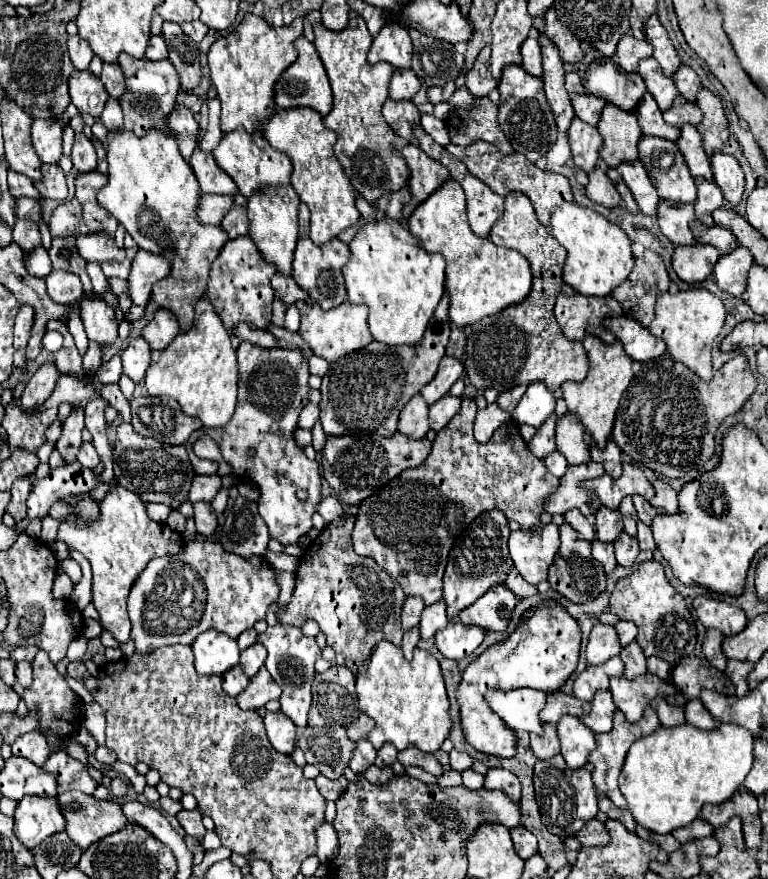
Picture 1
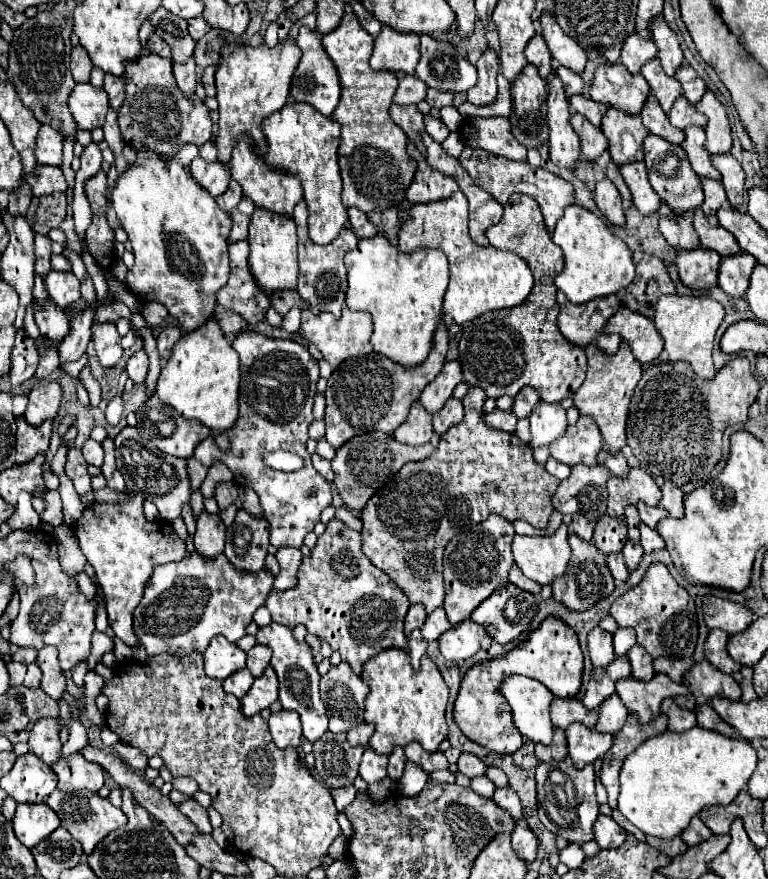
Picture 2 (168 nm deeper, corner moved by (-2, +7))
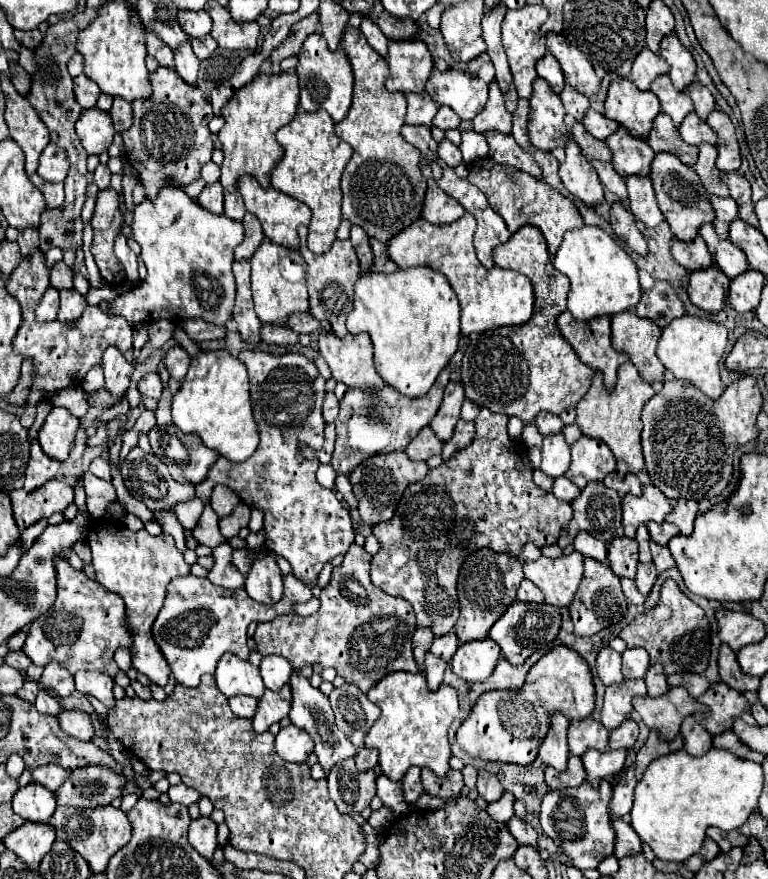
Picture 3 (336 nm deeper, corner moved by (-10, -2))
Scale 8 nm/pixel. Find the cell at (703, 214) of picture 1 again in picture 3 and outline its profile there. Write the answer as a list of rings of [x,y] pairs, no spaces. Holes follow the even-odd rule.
[[[710,195],[710,203],[716,211],[716,219],[714,219],[716,233],[722,239],[728,239],[728,227],[738,217],[738,205],[730,197],[716,197],[716,195]]]

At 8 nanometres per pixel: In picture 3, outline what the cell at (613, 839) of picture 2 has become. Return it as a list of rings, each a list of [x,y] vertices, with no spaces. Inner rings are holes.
[[[614,817],[614,819],[612,819],[612,827],[614,827],[614,831],[616,831],[614,855],[616,855],[618,859],[622,859],[622,857],[626,857],[626,855],[636,855],[636,853],[642,851],[642,849],[640,849],[642,841],[640,841],[640,837],[636,835],[636,831],[630,827],[628,821],[624,821],[624,819],[620,819],[620,817]]]

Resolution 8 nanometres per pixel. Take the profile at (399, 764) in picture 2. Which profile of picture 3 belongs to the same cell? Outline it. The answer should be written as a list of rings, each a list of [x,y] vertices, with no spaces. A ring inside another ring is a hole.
[[[420,767],[408,769],[408,773],[402,779],[402,791],[404,791],[404,801],[412,803],[418,799],[422,793],[422,783],[420,783]]]

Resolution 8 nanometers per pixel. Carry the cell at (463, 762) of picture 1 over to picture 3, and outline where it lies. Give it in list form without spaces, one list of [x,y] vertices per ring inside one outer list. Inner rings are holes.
[[[484,769],[478,771],[476,789],[478,789],[480,797],[484,797],[488,803],[500,799],[500,795],[502,795],[502,791],[504,791],[504,787],[502,787],[500,781],[498,781],[498,777],[492,775],[492,773],[488,773],[488,771],[484,771]]]

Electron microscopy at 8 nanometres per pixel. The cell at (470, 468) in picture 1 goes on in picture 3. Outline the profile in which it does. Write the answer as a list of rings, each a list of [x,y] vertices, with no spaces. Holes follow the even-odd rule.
[[[480,409],[478,417],[474,419],[474,441],[468,447],[456,451],[440,467],[430,469],[422,481],[408,485],[392,521],[378,523],[374,527],[374,535],[380,541],[380,551],[372,557],[372,583],[384,593],[392,593],[392,597],[402,597],[410,601],[418,619],[418,627],[430,627],[436,637],[452,631],[452,627],[456,625],[456,579],[460,565],[470,551],[478,547],[490,547],[500,553],[518,555],[528,541],[532,541],[536,547],[544,547],[556,543],[560,529],[572,519],[570,503],[556,499],[550,491],[540,489],[532,481],[528,447],[508,435],[506,423],[508,415]]]

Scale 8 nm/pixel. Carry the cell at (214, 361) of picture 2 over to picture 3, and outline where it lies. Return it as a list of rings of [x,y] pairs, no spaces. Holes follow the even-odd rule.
[[[226,349],[200,351],[172,399],[172,421],[184,433],[198,433],[204,445],[230,461],[246,461],[258,447],[258,429],[252,417],[248,371]]]

